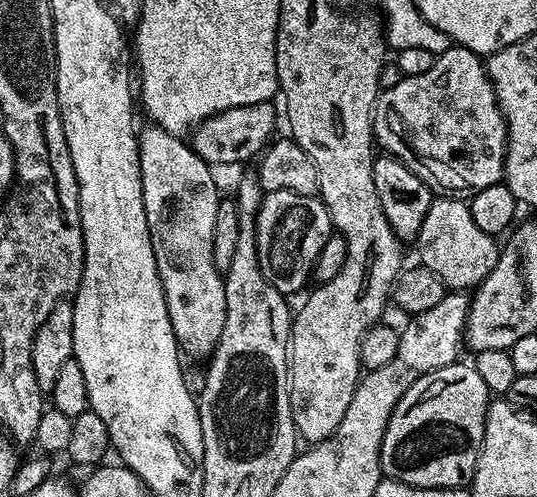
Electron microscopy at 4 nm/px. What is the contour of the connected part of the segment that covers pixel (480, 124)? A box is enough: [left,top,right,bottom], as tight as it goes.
[372,45,506,193]

